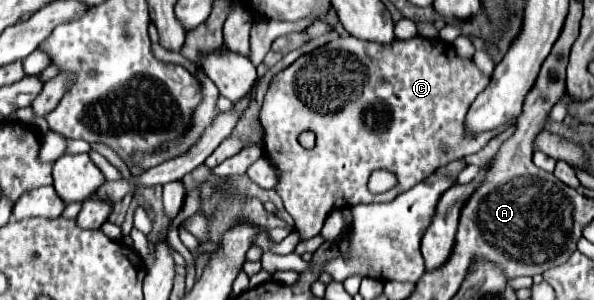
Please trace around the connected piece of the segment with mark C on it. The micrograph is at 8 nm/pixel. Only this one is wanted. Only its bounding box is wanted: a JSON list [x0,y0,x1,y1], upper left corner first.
[260,36,502,240]

